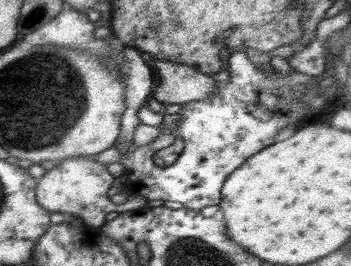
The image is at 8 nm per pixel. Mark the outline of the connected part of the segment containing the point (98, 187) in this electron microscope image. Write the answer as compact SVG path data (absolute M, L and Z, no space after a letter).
M77 157L77 159L65 159L59 165L55 165L37 181L36 199L43 209L50 214L66 213L85 219L87 225L100 227L106 222L105 217L111 212L125 212L129 208L117 206L109 197L109 189L113 187L115 178L108 172L106 165L96 162L91 157Z

